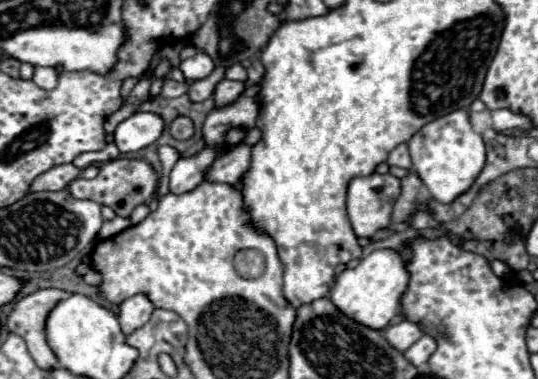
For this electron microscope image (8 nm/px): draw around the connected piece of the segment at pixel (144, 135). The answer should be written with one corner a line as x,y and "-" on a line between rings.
135,112
127,120
123,120
115,130
115,144
121,154
137,152
149,144
153,144
165,128
165,122
159,114
153,112

